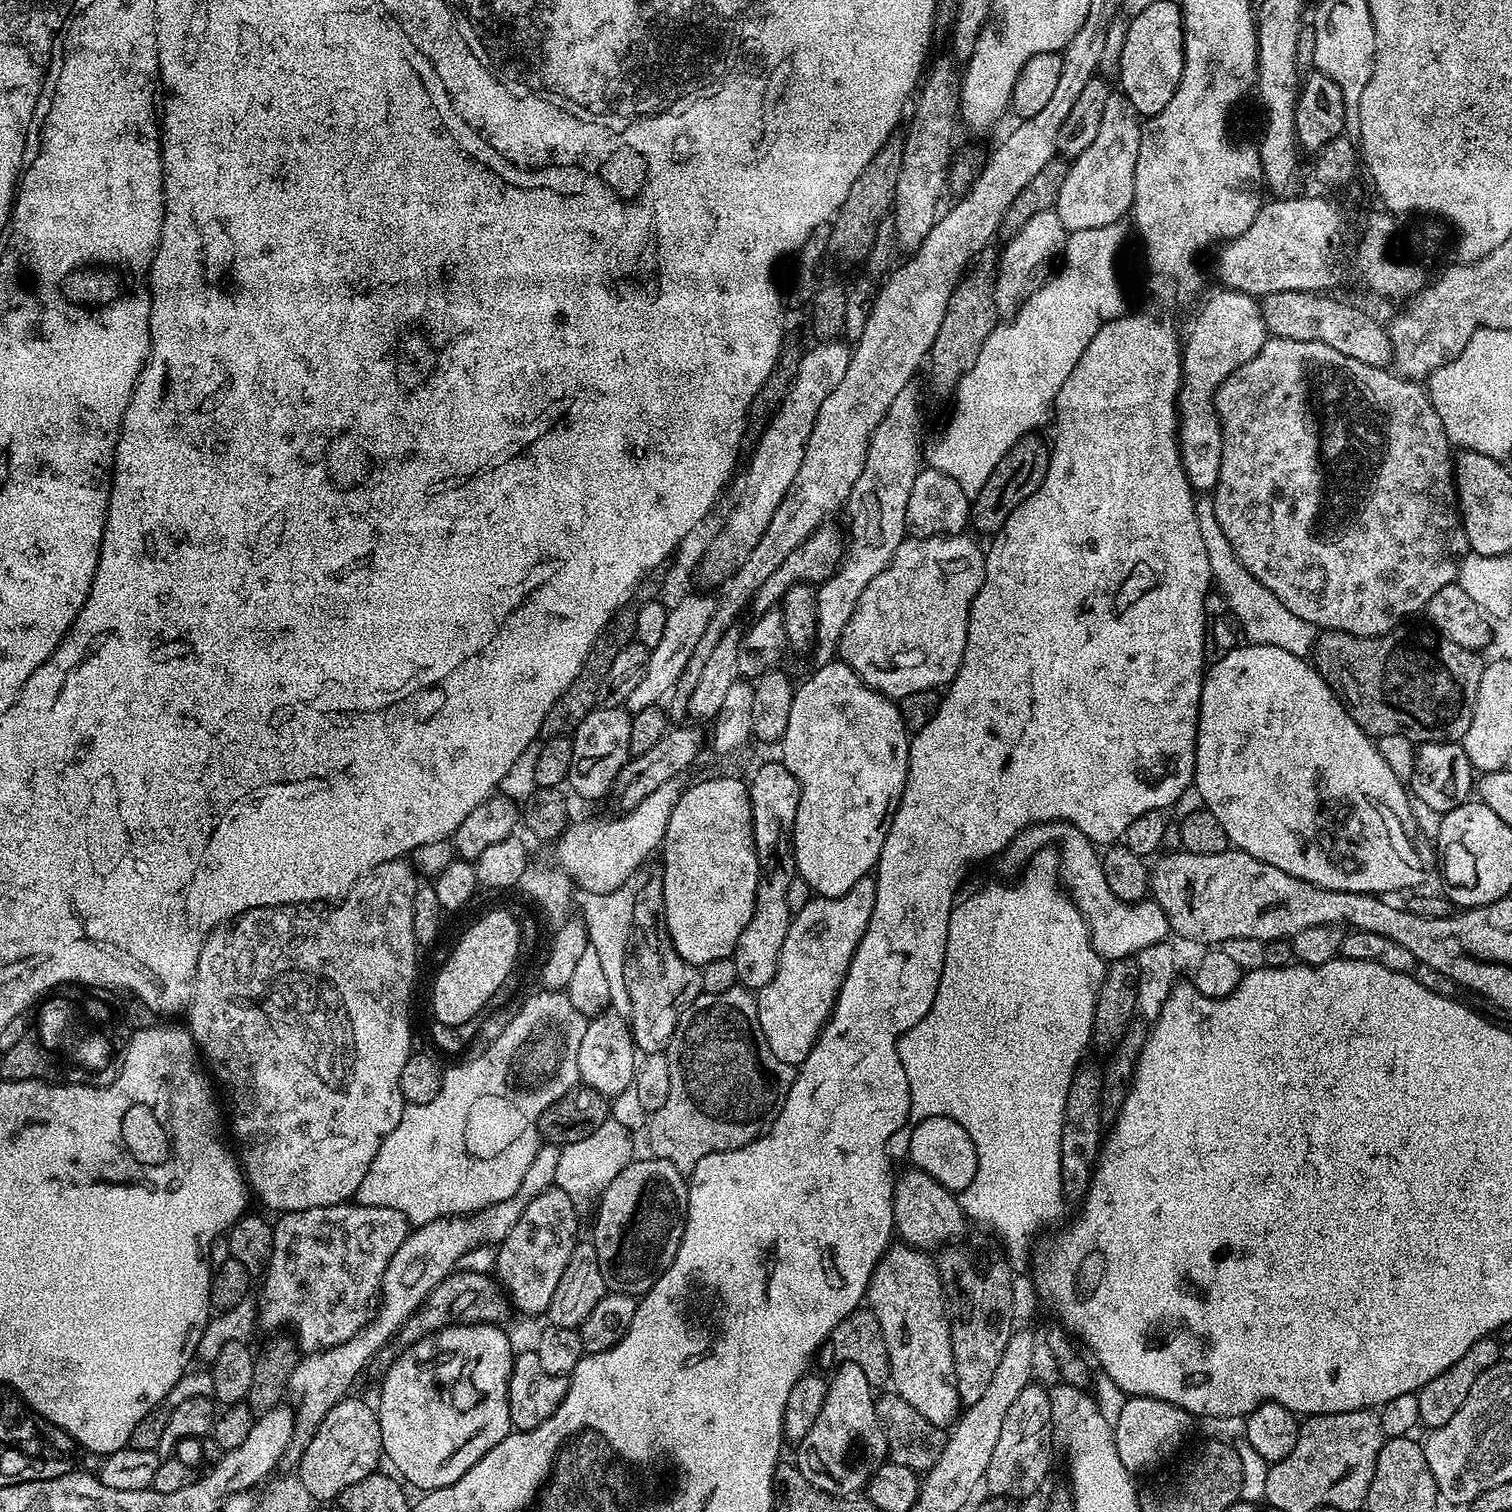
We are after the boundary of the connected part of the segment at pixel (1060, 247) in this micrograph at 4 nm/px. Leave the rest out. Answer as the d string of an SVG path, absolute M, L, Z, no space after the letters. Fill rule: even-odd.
M1042 210L1042 214L1034 214L1034 218L1029 218L1022 230L1007 237L1008 245L1004 253L999 253L996 272L996 304L1001 317L1015 316L1016 309L1025 304L1030 294L1037 292L1048 281L1053 271L1052 263L1055 260L1057 263L1058 257L1068 246L1068 234L1068 228L1062 226L1062 218L1058 218L1055 210Z

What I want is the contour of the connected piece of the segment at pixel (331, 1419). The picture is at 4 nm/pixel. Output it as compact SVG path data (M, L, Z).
M345 1398L322 1418L322 1426L318 1426L318 1434L310 1438L310 1446L302 1454L298 1465L298 1477L306 1486L312 1499L335 1501L346 1490L346 1486L354 1486L354 1482L362 1482L362 1478L373 1475L382 1464L382 1430L377 1409L372 1408L364 1400Z

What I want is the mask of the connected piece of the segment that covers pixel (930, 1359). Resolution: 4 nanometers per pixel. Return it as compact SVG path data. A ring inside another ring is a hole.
M896 1242L876 1264L868 1283L867 1307L882 1326L890 1354L891 1387L927 1421L948 1426L957 1419L962 1405L954 1374L952 1324L940 1281L937 1261L927 1251Z

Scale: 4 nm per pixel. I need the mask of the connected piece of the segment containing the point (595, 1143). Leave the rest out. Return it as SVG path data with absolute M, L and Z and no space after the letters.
M609 1118L586 1138L563 1145L560 1148L554 1186L565 1190L577 1204L595 1199L634 1158L633 1133L622 1124Z

